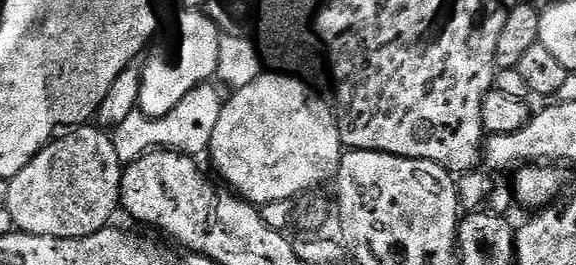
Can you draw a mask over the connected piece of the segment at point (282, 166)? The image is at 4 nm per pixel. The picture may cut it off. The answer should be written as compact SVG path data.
M285 72L266 73L270 74L262 74L259 78L251 77L233 91L235 94L230 99L227 97L223 101L208 149L208 157L214 161L219 176L227 182L223 183L238 197L253 202L259 208L273 202L285 204L289 198L297 199L313 191L313 186L318 186L321 182L329 183L335 177L344 153L337 133L331 127L329 130L322 123L321 116L310 107L310 98L306 95L307 83Z

